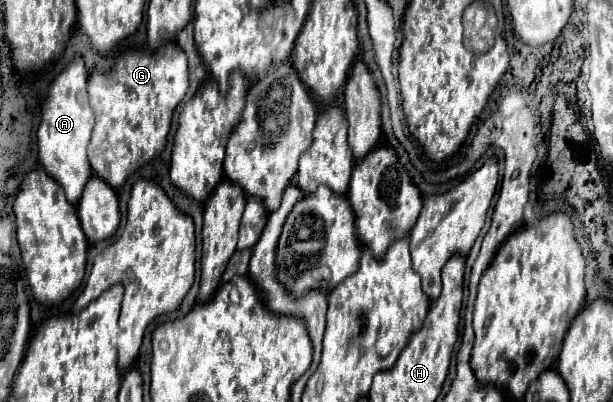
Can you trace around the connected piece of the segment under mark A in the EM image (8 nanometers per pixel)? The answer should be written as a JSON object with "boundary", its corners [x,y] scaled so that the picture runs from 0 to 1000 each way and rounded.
{"boundary":[[[132,142],[119,147],[119,157],[109,162],[109,172],[90,192],[80,216],[80,236],[70,256],[70,291],[60,326],[64,400],[73,425],[103,465],[109,495],[119,510],[129,505],[135,465],[152,435],[148,410],[142,400],[142,361],[155,311],[155,286],[142,246],[142,192],[145,177],[139,172]]]}

